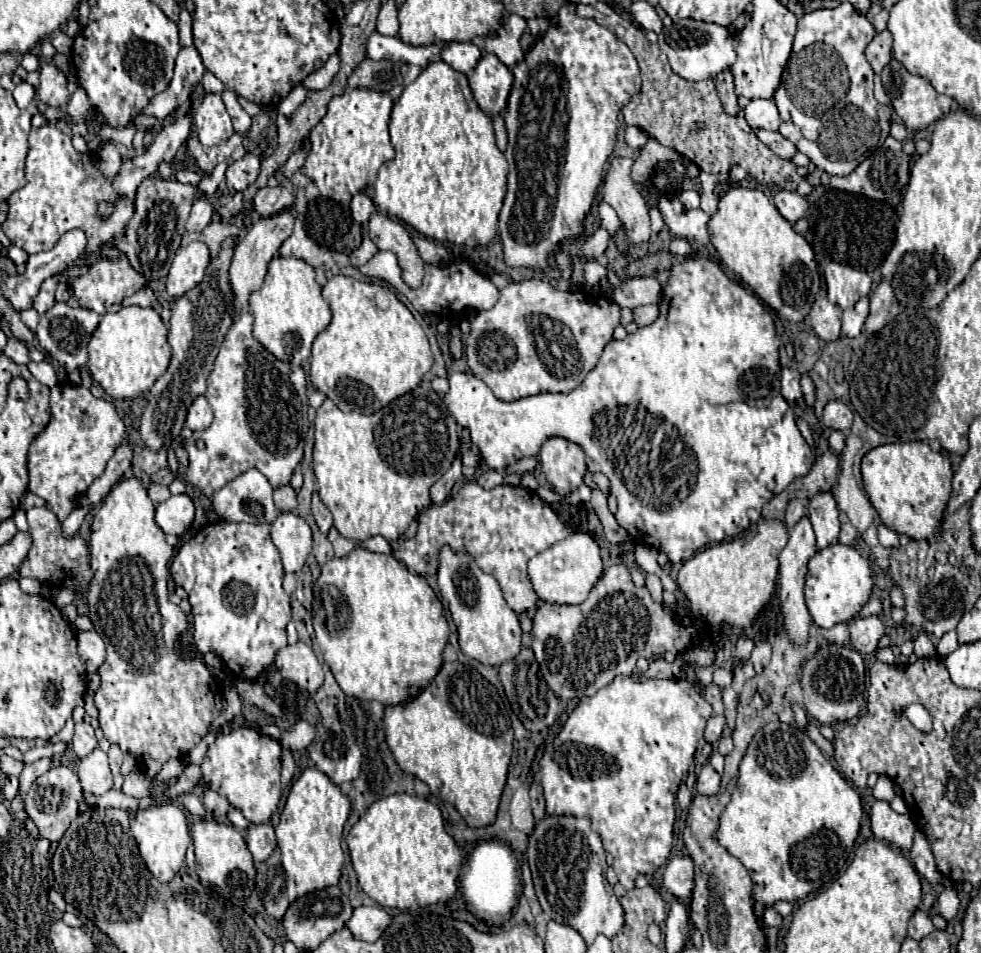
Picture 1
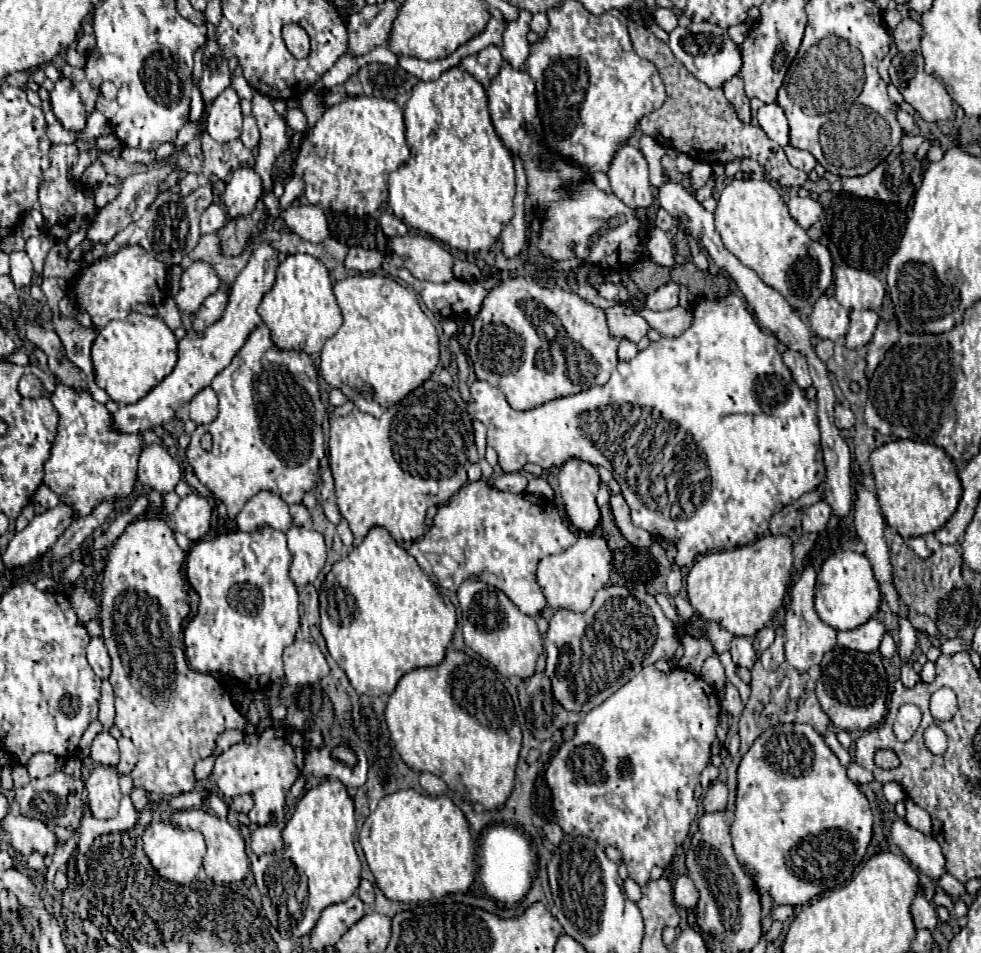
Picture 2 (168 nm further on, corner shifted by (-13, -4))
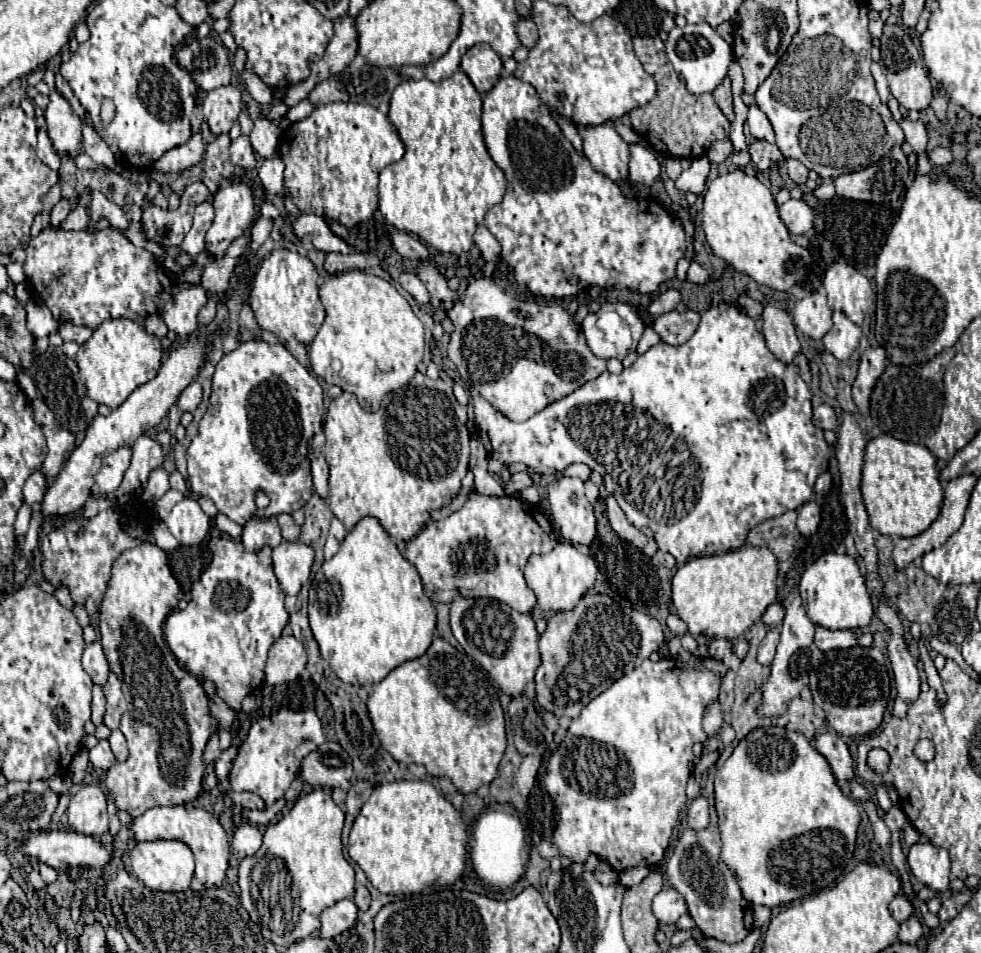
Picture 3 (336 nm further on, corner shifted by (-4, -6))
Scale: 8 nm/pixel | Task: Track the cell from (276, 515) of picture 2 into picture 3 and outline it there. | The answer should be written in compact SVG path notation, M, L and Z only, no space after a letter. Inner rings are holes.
M253 518L245 524L243 536L241 536L243 546L249 552L257 552L263 546L279 546L281 542L281 534L279 534L279 526L277 526L277 518Z

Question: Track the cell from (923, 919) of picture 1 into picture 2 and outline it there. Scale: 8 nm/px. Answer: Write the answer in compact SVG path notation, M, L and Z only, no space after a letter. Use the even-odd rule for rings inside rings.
M918 894L914 898L914 902L912 902L912 916L914 916L914 924L916 924L918 930L926 928L926 930L934 932L936 926L938 926L936 910L934 910L934 906L922 894Z

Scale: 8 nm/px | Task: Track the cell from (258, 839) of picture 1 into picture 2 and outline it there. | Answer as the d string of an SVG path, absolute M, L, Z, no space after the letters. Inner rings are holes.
M268 824L268 826L258 826L252 832L252 844L250 844L252 852L262 856L262 854L274 854L280 852L284 848L284 840L282 840L282 832L278 826Z

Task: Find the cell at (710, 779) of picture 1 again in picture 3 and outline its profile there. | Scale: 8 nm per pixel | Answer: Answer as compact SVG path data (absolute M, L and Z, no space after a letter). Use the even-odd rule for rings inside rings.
M697 796L697 798L691 802L689 812L687 812L687 824L689 824L689 828L693 828L693 830L703 830L703 828L707 828L707 824L709 824L709 804L707 804L707 798Z

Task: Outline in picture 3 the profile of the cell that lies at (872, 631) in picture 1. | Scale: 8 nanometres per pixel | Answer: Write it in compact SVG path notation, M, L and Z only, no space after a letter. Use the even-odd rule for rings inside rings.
M815 626L815 644L819 650L837 650L851 648L857 644L857 638L851 630L827 630L823 626Z

